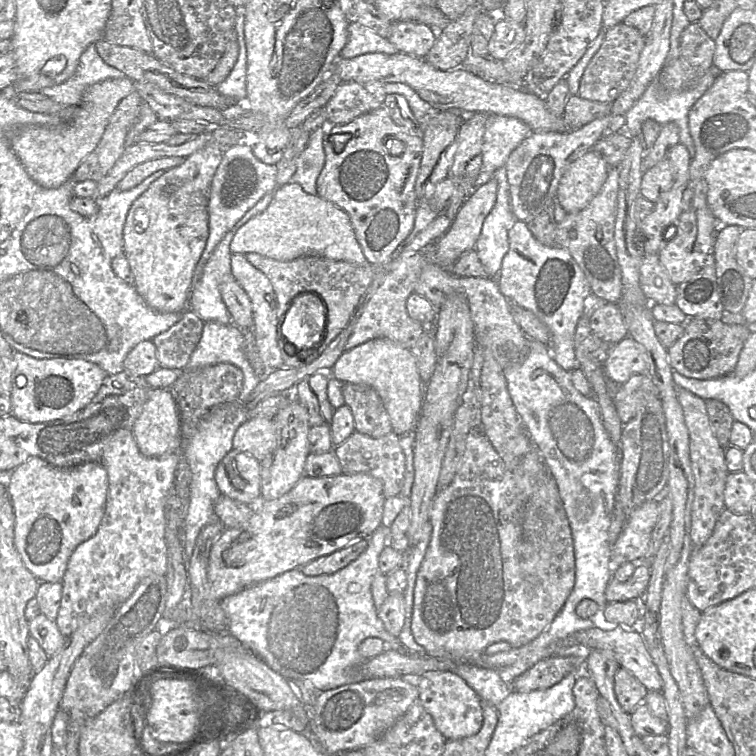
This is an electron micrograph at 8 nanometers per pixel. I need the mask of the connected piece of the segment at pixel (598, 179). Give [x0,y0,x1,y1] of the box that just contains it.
[557,149,609,213]

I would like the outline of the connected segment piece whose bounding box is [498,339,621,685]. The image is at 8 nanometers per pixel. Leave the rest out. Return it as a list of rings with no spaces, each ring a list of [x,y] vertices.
[[[529,339],[524,359],[506,367],[503,373],[522,424],[555,478],[571,527],[575,555],[575,584],[559,613],[544,631],[521,646],[522,658],[498,670],[501,680],[510,685],[535,663],[555,655],[559,650],[557,642],[593,627],[590,618],[580,618],[575,612],[581,600],[591,599],[601,609],[608,604],[605,590],[615,569],[610,560],[608,533],[619,486],[621,454],[603,426],[594,397],[582,395],[573,386],[571,372],[556,363],[546,344]]]

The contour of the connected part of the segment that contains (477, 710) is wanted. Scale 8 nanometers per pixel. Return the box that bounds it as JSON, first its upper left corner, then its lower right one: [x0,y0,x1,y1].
[412,671,483,740]

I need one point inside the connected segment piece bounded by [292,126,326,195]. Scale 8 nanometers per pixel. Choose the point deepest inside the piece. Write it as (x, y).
(310, 164)

